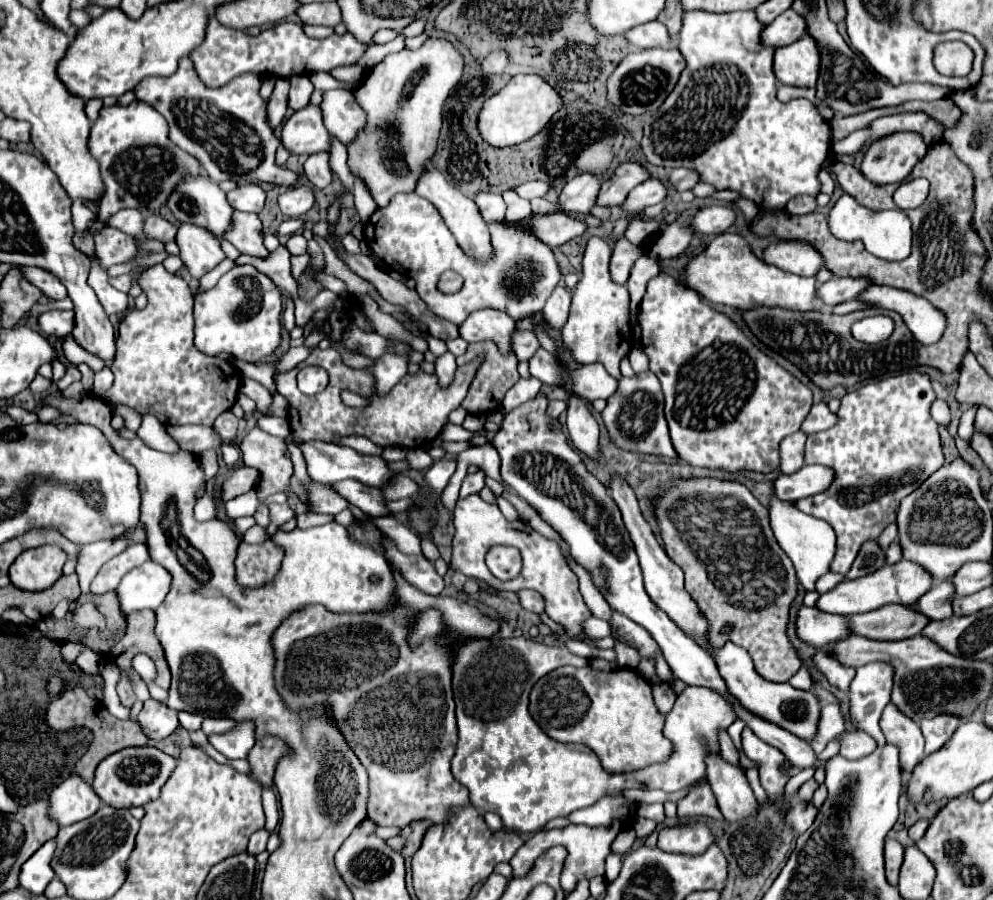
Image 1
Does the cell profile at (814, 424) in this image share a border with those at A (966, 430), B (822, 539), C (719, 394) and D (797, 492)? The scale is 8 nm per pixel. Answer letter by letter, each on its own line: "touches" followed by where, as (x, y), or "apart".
A: apart
B: apart
C: touches (806, 416)
D: apart

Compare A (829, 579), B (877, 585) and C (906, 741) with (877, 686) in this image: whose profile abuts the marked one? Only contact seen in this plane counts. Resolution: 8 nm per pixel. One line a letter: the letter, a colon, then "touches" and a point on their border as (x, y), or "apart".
A: apart
B: apart
C: touches (879, 723)

